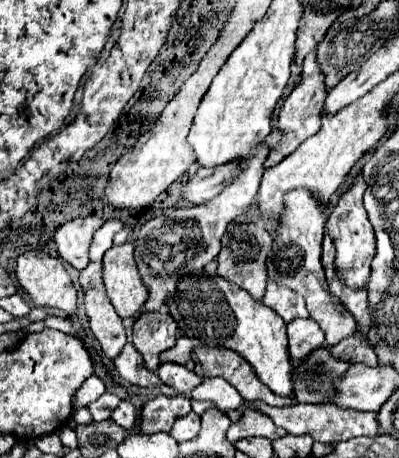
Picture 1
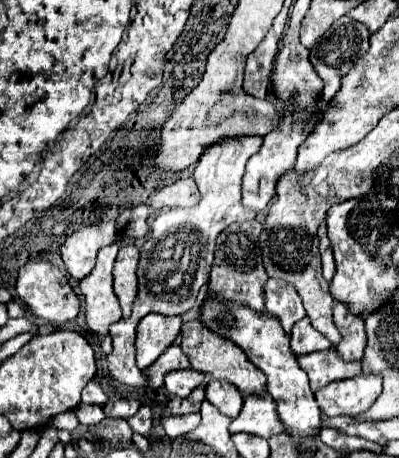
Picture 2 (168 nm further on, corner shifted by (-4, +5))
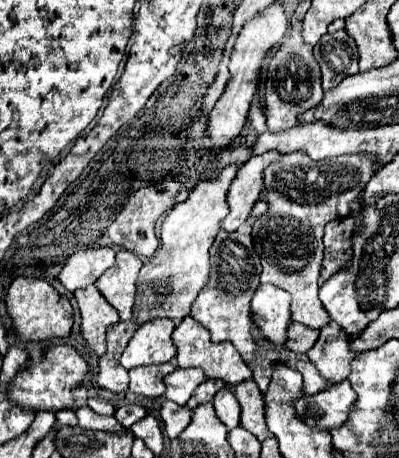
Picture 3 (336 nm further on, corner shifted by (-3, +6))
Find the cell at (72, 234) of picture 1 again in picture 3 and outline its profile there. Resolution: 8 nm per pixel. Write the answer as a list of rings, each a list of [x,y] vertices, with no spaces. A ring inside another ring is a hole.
[[[111,247],[79,249],[67,257],[59,281],[67,291],[75,291],[95,283],[115,263],[115,251]]]

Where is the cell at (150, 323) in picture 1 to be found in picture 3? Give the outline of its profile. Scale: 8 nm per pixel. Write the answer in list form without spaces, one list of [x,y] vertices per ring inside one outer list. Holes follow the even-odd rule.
[[[167,317],[151,319],[137,329],[131,337],[127,349],[121,355],[121,365],[125,369],[133,369],[139,365],[165,363],[177,355],[177,349],[171,341],[171,333],[175,323]]]

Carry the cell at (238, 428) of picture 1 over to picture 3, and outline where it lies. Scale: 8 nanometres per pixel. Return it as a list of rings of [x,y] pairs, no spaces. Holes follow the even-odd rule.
[[[253,379],[243,381],[235,387],[235,397],[241,405],[241,427],[253,433],[259,441],[265,441],[271,437],[267,425],[265,425],[265,409],[263,409],[263,393],[255,385]]]

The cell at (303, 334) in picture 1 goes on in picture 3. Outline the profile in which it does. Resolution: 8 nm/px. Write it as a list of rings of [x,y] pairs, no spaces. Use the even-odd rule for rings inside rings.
[[[293,321],[287,331],[285,347],[289,347],[295,353],[307,353],[307,349],[311,349],[311,345],[315,345],[315,337],[319,337],[317,329],[311,329],[307,325],[299,325]]]

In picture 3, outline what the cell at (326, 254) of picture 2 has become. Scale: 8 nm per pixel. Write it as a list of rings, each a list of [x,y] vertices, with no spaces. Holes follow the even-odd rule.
[[[351,217],[339,219],[339,221],[331,221],[325,225],[325,261],[321,267],[321,279],[329,279],[331,275],[335,275],[337,271],[343,269],[343,265],[347,265],[347,261],[351,259],[351,235],[353,235],[355,223]]]

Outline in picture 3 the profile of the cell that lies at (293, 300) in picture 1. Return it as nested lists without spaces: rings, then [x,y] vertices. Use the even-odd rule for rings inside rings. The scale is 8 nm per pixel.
[[[259,285],[253,295],[251,311],[265,339],[283,345],[287,341],[287,327],[291,325],[291,293],[273,287]]]

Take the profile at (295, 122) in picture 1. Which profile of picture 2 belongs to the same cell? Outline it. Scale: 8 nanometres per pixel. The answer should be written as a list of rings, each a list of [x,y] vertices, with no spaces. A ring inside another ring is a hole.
[[[284,126],[284,130],[276,130],[276,134],[268,134],[268,138],[264,138],[262,148],[248,160],[246,174],[242,178],[242,204],[248,210],[252,210],[254,214],[260,214],[268,206],[268,202],[274,196],[276,176],[280,176],[284,170],[294,166],[298,146],[304,140],[306,140],[306,136],[300,134],[300,130],[296,130],[296,126]]]

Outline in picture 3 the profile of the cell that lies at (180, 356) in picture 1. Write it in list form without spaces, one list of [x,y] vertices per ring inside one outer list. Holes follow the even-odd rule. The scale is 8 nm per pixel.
[[[163,363],[163,365],[145,365],[145,367],[135,367],[129,371],[129,391],[145,397],[161,397],[165,393],[163,377],[167,373],[175,371],[173,363]]]

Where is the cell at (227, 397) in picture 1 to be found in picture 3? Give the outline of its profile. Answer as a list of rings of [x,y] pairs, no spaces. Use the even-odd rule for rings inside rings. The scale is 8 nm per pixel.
[[[219,389],[219,393],[213,399],[213,407],[217,417],[227,425],[227,429],[239,425],[239,403],[231,389]]]

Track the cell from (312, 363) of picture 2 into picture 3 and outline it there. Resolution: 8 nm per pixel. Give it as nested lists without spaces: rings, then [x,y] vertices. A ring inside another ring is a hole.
[[[225,229],[219,231],[219,235],[215,237],[215,243],[211,247],[209,281],[203,287],[203,291],[199,293],[199,297],[193,301],[191,317],[211,333],[213,343],[231,341],[235,345],[241,359],[251,367],[253,379],[263,393],[267,391],[267,385],[271,381],[271,363],[273,361],[285,361],[289,367],[303,373],[305,395],[313,395],[317,391],[325,389],[327,383],[323,381],[321,373],[317,373],[319,369],[315,369],[315,365],[311,365],[311,359],[307,355],[297,355],[297,353],[291,353],[291,349],[287,349],[285,345],[271,345],[271,341],[263,341],[259,327],[255,325],[255,315],[251,313],[251,297],[253,297],[255,289],[259,287],[259,275],[261,275],[261,261],[253,249],[251,235],[243,235],[239,231],[225,233]]]

